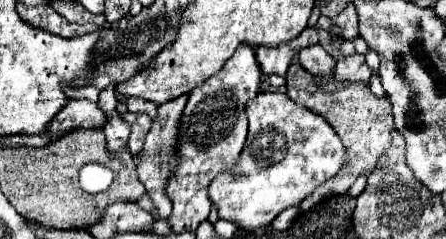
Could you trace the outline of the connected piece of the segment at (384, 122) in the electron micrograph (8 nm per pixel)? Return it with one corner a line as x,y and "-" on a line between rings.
298,63
288,67
286,89
288,89
288,97
294,103
324,117
332,125
332,129
338,133
338,137
342,137
342,143
348,149
346,169
342,169
342,173
334,175
330,181
324,183
324,187
318,187
318,191
314,191
312,195
308,195
300,203
300,211
308,213
316,205
324,203
326,199
332,199
336,195
344,195
352,187
352,183
356,181
358,175
372,173
372,169
376,167
376,161
392,143
392,129
394,129
392,103
388,97
376,97
364,83
338,81
334,75
326,75
326,77
310,75

